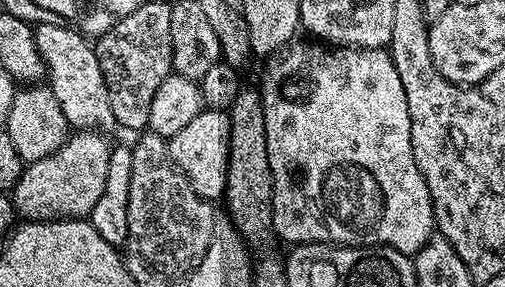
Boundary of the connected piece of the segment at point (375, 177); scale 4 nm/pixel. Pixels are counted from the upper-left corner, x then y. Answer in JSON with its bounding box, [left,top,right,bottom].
[261,40,437,256]

